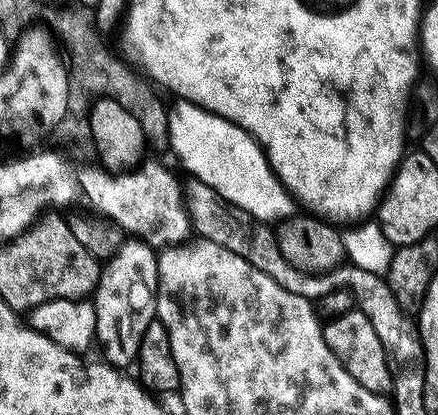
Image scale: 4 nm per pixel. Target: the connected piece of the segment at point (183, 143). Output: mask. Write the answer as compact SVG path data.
M176 100L167 114L167 139L169 149L191 172L194 180L205 183L217 191L228 205L241 207L241 211L254 217L259 223L277 223L292 216L293 198L279 182L279 176L271 171L267 156L258 141L232 121L226 121L208 109L202 109L192 101Z

